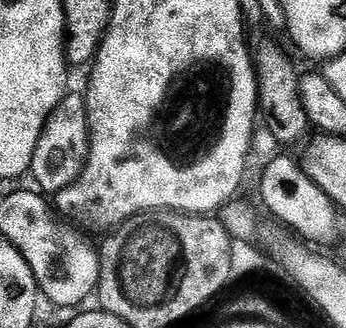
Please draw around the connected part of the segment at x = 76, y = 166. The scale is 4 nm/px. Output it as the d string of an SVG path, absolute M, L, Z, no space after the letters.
M67 92L58 104L58 110L50 118L40 137L30 173L39 190L46 195L56 195L69 185L75 185L86 161L90 158L90 119L86 112L86 99L81 92Z

